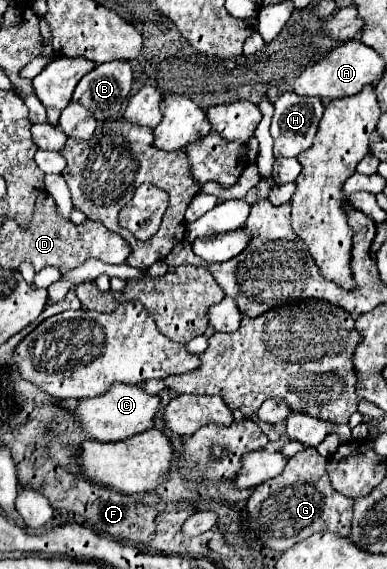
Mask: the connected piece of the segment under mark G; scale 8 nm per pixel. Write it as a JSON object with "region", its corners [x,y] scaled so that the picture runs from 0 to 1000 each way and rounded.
{"region":[[[793,786],[747,807],[726,835],[659,856],[649,877],[638,880],[638,898],[649,912],[643,923],[680,958],[731,972],[819,933],[860,933],[897,944],[907,933],[912,877],[855,856],[840,828],[840,807],[819,796],[819,789]]]}

